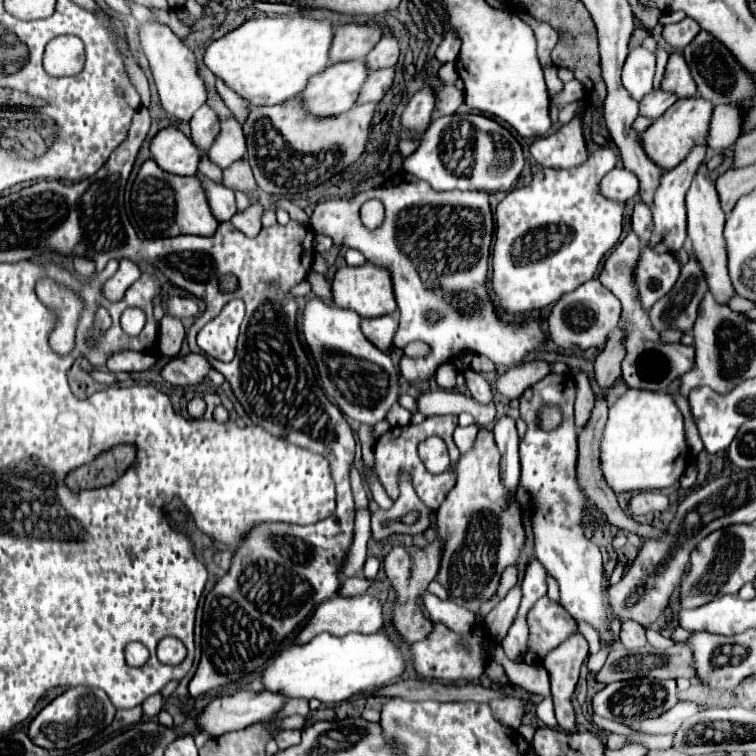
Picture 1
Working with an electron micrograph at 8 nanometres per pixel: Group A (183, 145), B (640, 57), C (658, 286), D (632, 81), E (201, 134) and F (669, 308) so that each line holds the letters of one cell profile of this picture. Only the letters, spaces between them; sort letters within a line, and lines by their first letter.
A
B D
C
E
F

